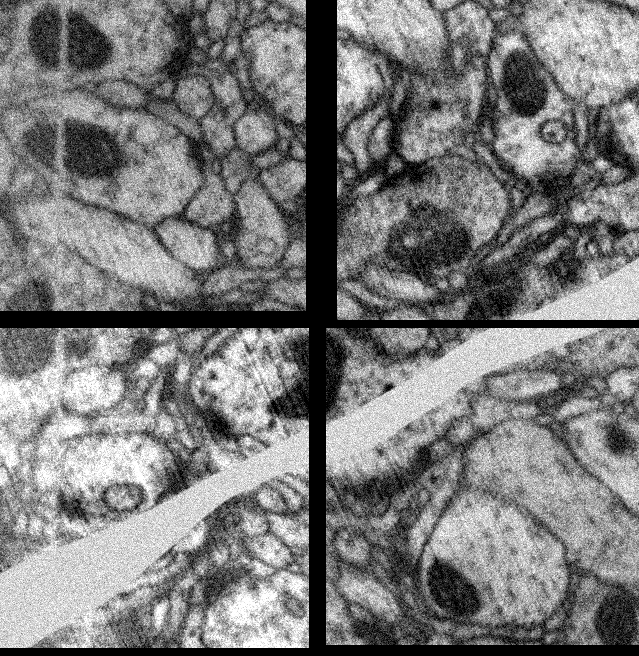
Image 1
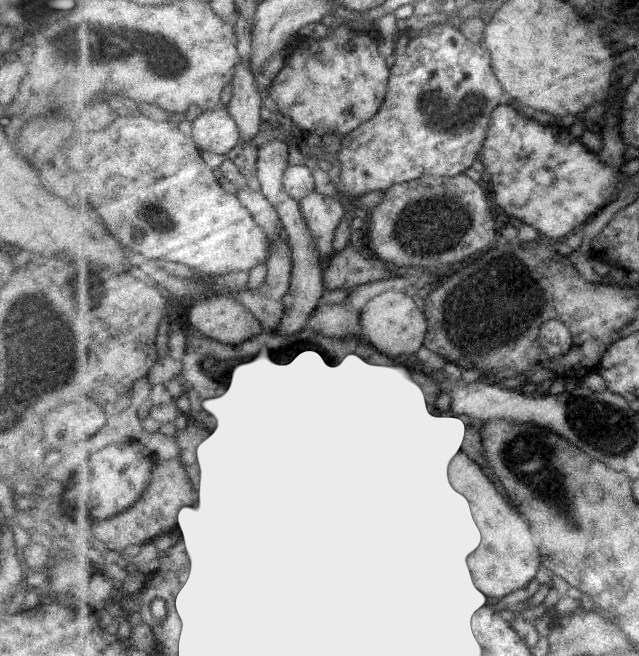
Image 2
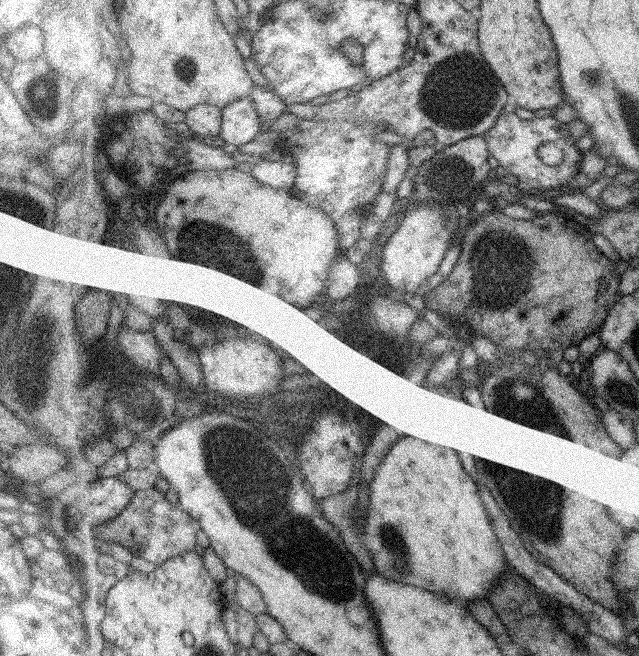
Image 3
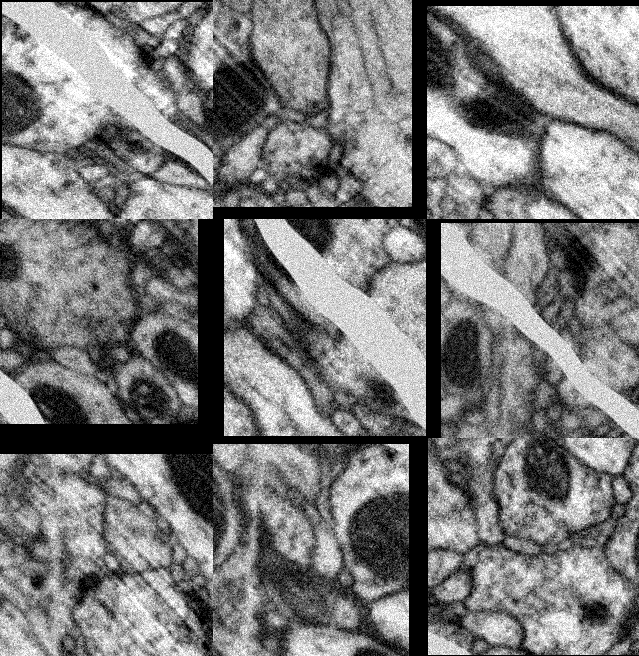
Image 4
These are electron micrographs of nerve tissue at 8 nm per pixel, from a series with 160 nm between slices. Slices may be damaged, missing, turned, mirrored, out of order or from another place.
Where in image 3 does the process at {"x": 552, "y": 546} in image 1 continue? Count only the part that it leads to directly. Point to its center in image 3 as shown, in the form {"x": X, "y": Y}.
{"x": 429, "y": 529}

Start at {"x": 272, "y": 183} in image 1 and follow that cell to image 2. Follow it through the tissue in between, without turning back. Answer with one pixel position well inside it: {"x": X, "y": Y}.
{"x": 324, "y": 215}

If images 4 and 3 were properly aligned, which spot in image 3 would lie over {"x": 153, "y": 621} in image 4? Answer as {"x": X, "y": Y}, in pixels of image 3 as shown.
{"x": 178, "y": 609}

